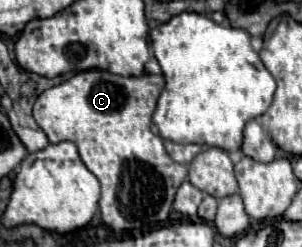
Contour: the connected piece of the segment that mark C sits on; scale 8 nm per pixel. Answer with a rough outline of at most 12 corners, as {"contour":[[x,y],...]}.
{"contour":[[81,71],[33,107],[73,141],[115,231],[167,221],[187,167],[151,117],[163,75]]}

